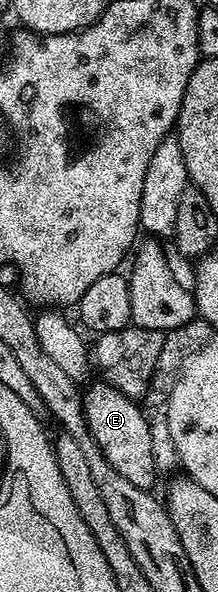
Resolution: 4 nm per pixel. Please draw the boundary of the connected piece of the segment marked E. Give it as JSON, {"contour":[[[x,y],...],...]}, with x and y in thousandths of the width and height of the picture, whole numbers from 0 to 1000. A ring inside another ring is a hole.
{"contour":[[[417,647],[399,649],[404,660],[394,654],[381,662],[385,703],[431,745],[450,745],[450,752],[477,762],[486,779],[505,779],[514,791],[560,799],[578,813],[633,819],[633,826],[670,829],[711,824],[725,794],[693,758],[683,703],[642,696],[647,682],[628,676],[578,671],[495,647]]]}

